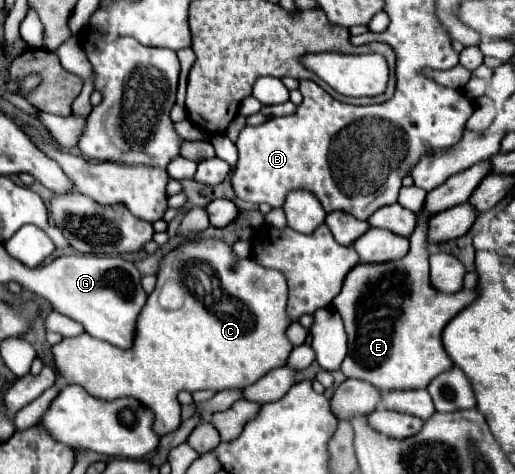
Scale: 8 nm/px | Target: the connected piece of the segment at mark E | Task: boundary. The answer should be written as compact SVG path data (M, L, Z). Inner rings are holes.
M422 215L410 237L408 255L382 265L356 265L346 275L342 291L332 301L348 333L348 355L340 371L384 393L396 389L424 389L436 375L452 367L442 347L442 329L476 297L476 291L446 295L430 285L424 235L426 223L428 215Z

